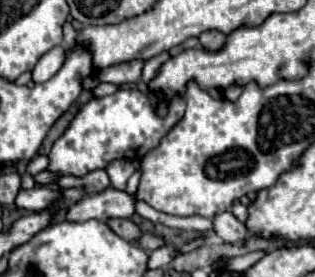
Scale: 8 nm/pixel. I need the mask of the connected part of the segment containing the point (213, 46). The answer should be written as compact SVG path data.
M209 30L209 32L203 32L199 36L199 44L203 50L209 50L209 52L217 52L225 46L225 40L227 36L221 34L221 32L215 32L215 30Z

